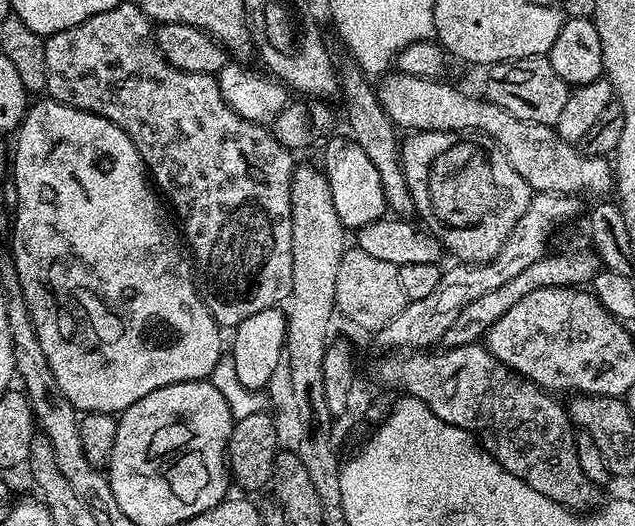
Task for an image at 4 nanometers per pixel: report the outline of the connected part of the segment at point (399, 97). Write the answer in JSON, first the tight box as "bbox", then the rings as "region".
{"bbox":[376,71,614,195],"region":[[[390,71],[382,79],[381,85],[379,83],[376,86],[376,91],[377,98],[381,100],[383,111],[391,118],[398,130],[409,129],[405,131],[416,131],[418,133],[423,131],[486,133],[505,152],[511,167],[515,167],[515,171],[519,171],[519,175],[523,175],[523,179],[529,184],[530,189],[536,192],[586,195],[585,193],[605,193],[608,189],[610,192],[614,188],[613,166],[605,157],[590,157],[589,154],[581,152],[577,145],[569,145],[565,142],[557,134],[554,126],[515,119],[515,115],[511,115],[511,111],[503,111],[503,107],[499,107],[494,101],[490,101],[481,95],[472,97],[471,94],[464,93],[463,90],[456,89],[453,85],[448,85],[445,79],[415,77],[406,73]]]}

